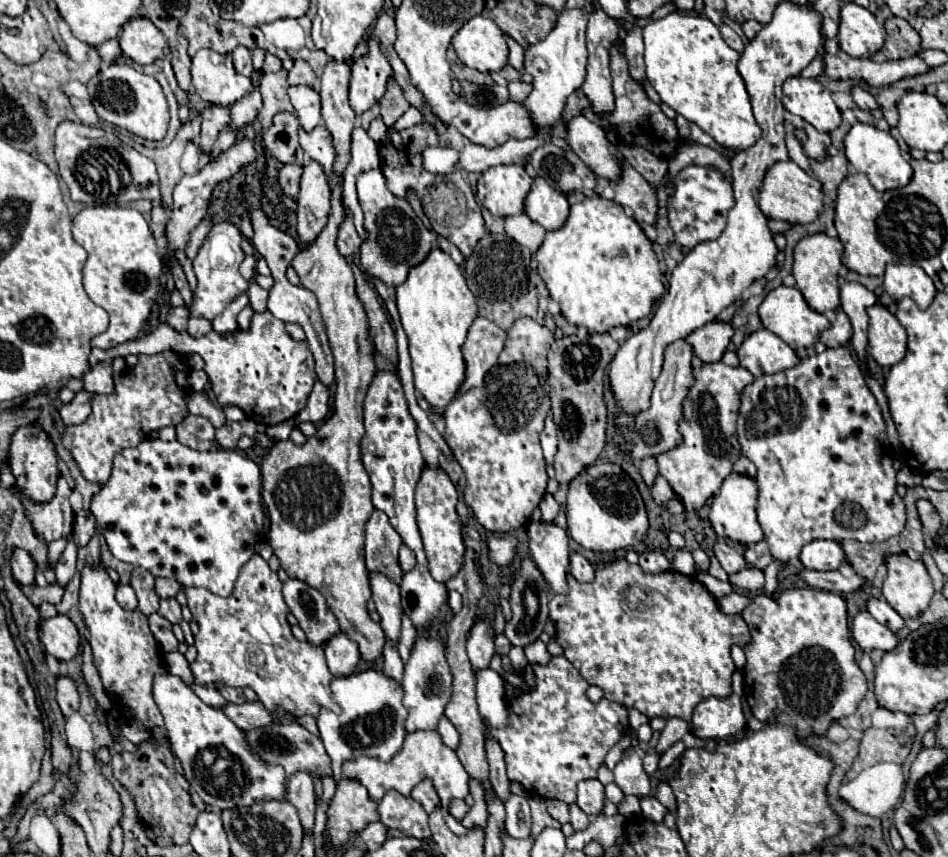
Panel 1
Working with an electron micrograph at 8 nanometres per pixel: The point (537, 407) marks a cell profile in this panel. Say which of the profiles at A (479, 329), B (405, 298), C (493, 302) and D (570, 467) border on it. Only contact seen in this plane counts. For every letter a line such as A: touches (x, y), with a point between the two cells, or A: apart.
A: touches (488, 369)
B: touches (447, 404)
C: touches (518, 319)
D: touches (547, 375)

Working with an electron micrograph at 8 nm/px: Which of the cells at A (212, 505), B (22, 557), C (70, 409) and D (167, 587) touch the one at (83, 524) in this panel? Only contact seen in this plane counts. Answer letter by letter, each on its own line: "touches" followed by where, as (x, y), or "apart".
A: touches (95, 520)
B: apart
C: apart
D: apart

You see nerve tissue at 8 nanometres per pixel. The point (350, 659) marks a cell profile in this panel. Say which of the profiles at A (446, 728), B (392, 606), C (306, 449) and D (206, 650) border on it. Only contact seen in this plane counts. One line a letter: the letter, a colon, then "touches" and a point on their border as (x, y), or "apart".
A: apart
B: apart
C: touches (353, 639)
D: touches (326, 661)

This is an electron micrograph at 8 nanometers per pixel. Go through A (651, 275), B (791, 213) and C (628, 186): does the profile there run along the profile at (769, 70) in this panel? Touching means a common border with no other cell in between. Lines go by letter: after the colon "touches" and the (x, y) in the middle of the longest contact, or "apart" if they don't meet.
A: touches (658, 299)
B: touches (761, 184)
C: apart

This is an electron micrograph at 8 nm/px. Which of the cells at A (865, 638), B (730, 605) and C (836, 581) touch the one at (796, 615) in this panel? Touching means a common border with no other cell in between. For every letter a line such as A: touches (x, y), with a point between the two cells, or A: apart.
A: touches (849, 626)
B: touches (749, 604)
C: touches (823, 589)

